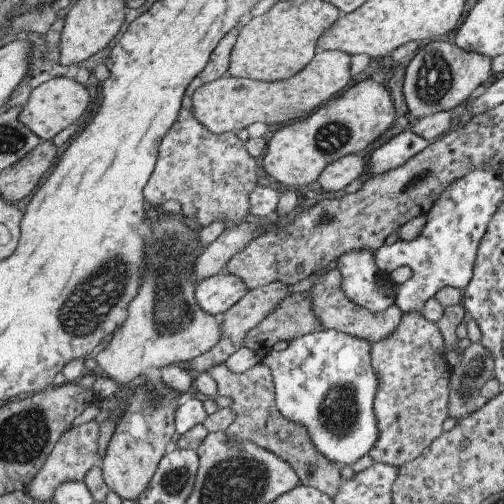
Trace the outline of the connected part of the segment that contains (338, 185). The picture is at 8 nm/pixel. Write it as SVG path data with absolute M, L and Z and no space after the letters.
M350 154L332 162L322 172L318 182L324 191L338 192L362 176L366 167L366 162L360 154Z

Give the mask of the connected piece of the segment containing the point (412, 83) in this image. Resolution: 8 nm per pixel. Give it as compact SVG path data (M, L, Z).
M430 42L423 46L412 62L408 64L408 74L404 80L404 98L410 114L414 118L422 119L426 116L441 112L456 112L460 105L466 104L470 96L484 87L488 78L494 75L491 66L491 59L488 56L476 53L475 51L461 50L452 42Z

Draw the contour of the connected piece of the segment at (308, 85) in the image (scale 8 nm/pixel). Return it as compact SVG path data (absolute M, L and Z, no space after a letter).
M321 51L301 72L282 81L256 81L227 74L216 81L200 86L194 94L194 115L213 134L236 133L256 122L268 126L286 124L298 118L307 118L329 102L350 82L353 56L343 51Z

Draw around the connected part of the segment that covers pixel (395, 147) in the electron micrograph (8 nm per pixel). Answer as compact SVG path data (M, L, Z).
M411 130L404 131L372 152L369 161L371 170L375 175L380 175L388 170L396 169L426 149L429 144L430 142L417 136Z

